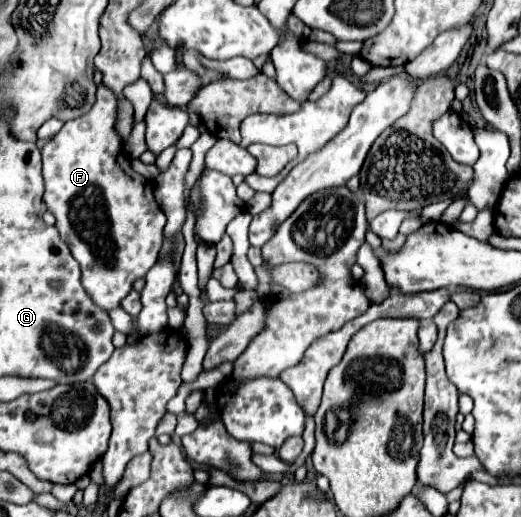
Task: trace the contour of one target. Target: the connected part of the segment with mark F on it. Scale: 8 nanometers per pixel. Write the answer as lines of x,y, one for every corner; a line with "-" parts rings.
106,83
98,85
94,107
72,121
66,121
58,135
42,147
42,175
44,175
44,203
48,211
56,217
56,229
62,241
70,247
72,255
82,269
82,285
86,293
100,305
104,311
110,311
120,305
120,301
130,293
132,283
138,277
144,277
148,269
156,263
162,247
162,229
166,225
166,215
154,199
154,185
146,177
138,175
130,159
124,155
122,139
116,131
120,99
110,91

